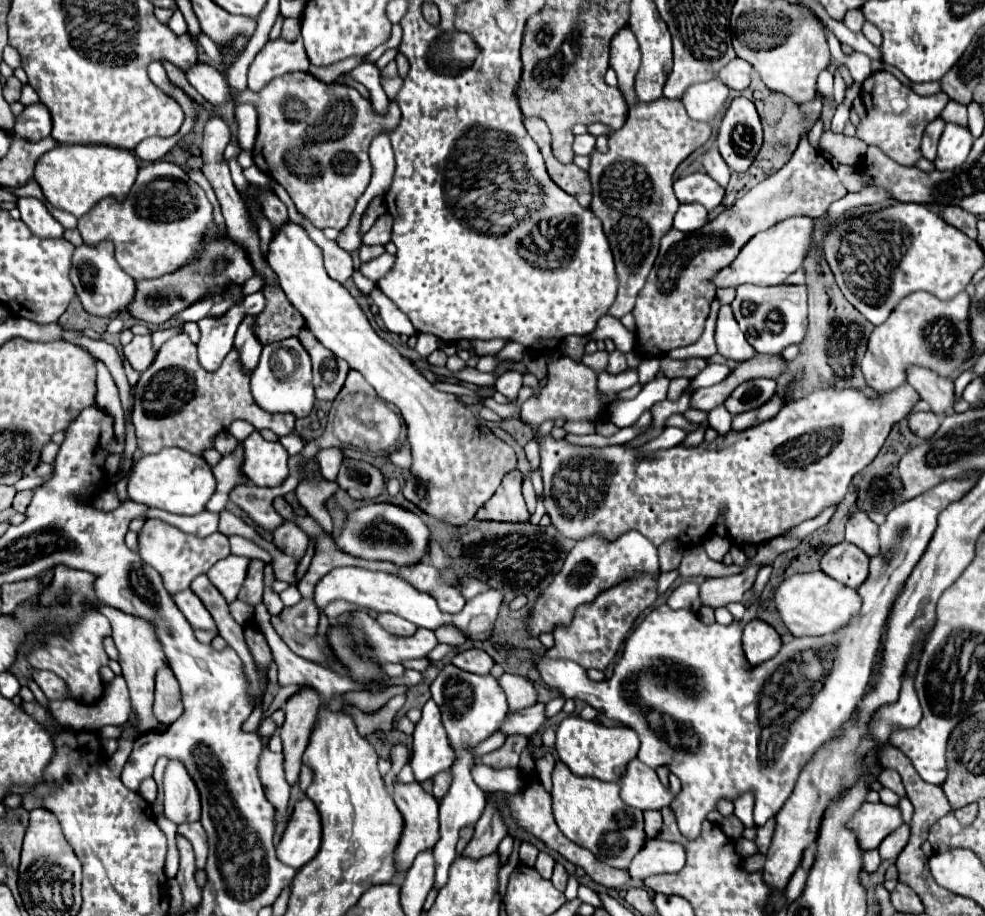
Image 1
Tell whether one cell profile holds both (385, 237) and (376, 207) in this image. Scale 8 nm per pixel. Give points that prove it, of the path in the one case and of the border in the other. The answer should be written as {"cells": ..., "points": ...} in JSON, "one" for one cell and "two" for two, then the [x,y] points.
{"cells":"two","points":[[362,236],[364,235],[364,232],[367,232],[375,224],[377,217],[380,217],[381,215],[387,213]]}

